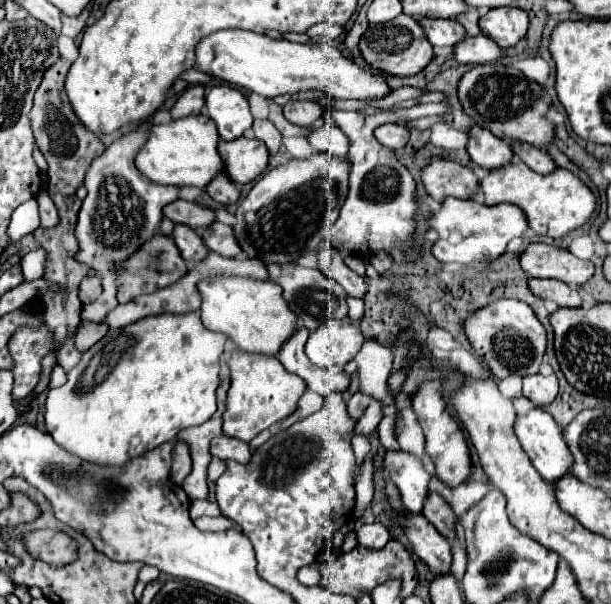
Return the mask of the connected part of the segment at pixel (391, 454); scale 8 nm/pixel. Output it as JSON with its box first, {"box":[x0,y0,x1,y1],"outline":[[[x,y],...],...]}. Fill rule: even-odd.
{"box":[385,451,431,513],"outline":[[[387,451],[385,473],[389,481],[399,489],[401,501],[407,511],[421,513],[429,495],[431,475],[423,469],[421,461],[405,451]]]}

